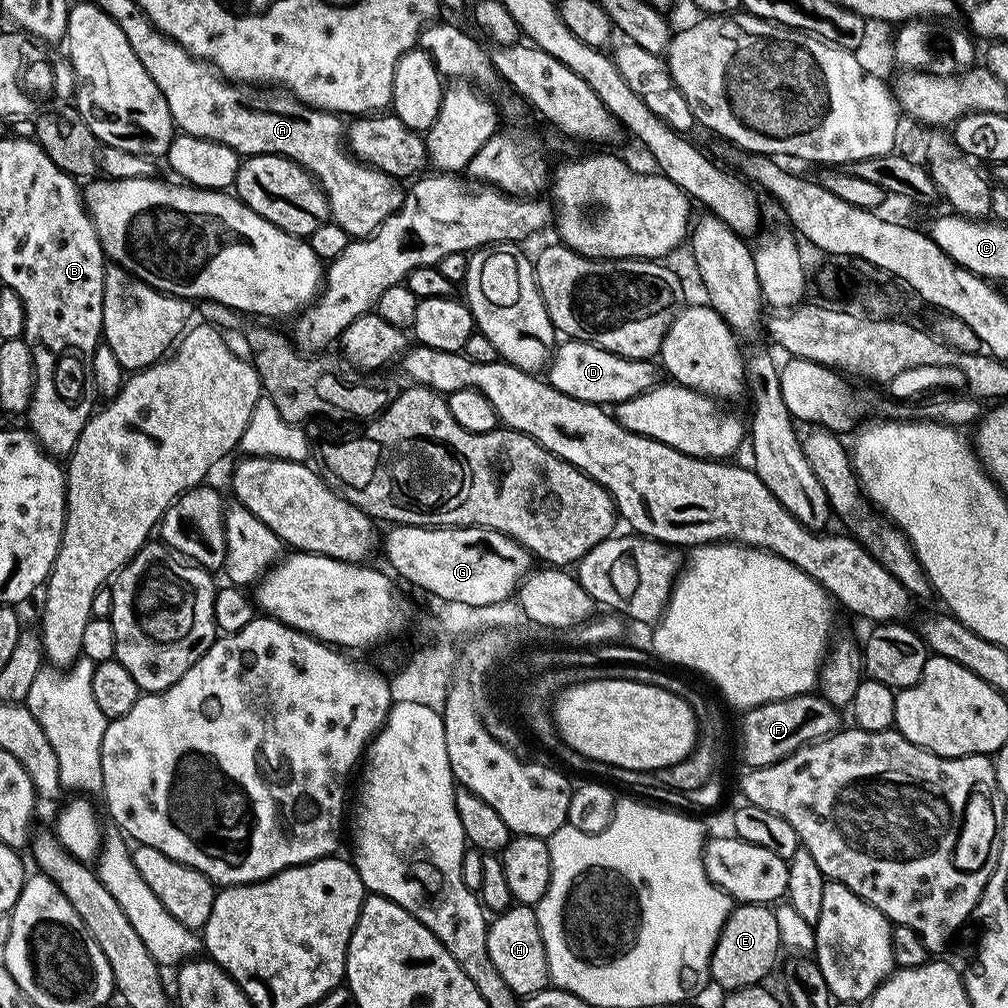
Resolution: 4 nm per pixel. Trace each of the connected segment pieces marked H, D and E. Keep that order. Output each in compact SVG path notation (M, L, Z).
M513 903L511 908L496 916L487 929L490 961L516 997L533 996L535 992L549 987L546 946L542 942L542 930L533 905Z
M568 338L563 342L565 344L560 342L555 345L552 361L546 368L546 379L570 398L601 406L615 406L661 383L661 369L652 360L627 360L585 340Z
M737 903L722 926L722 934L712 951L708 967L711 983L723 990L745 988L760 984L772 972L776 959L782 953L782 941L778 934L778 918L767 904Z

